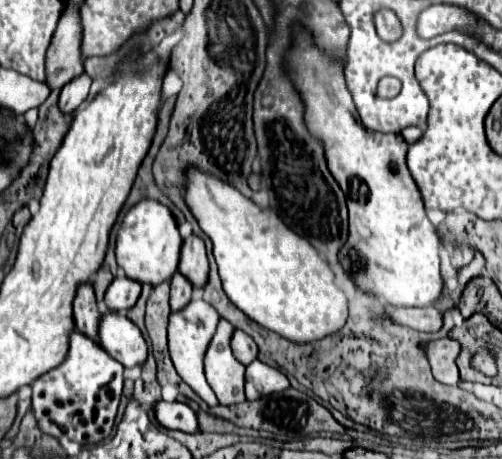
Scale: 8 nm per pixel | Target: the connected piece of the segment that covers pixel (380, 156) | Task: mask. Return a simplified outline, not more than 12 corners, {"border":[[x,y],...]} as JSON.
{"border":[[296,29],[288,75],[348,203],[338,253],[390,307],[440,299],[440,237],[402,135],[368,131]]}

